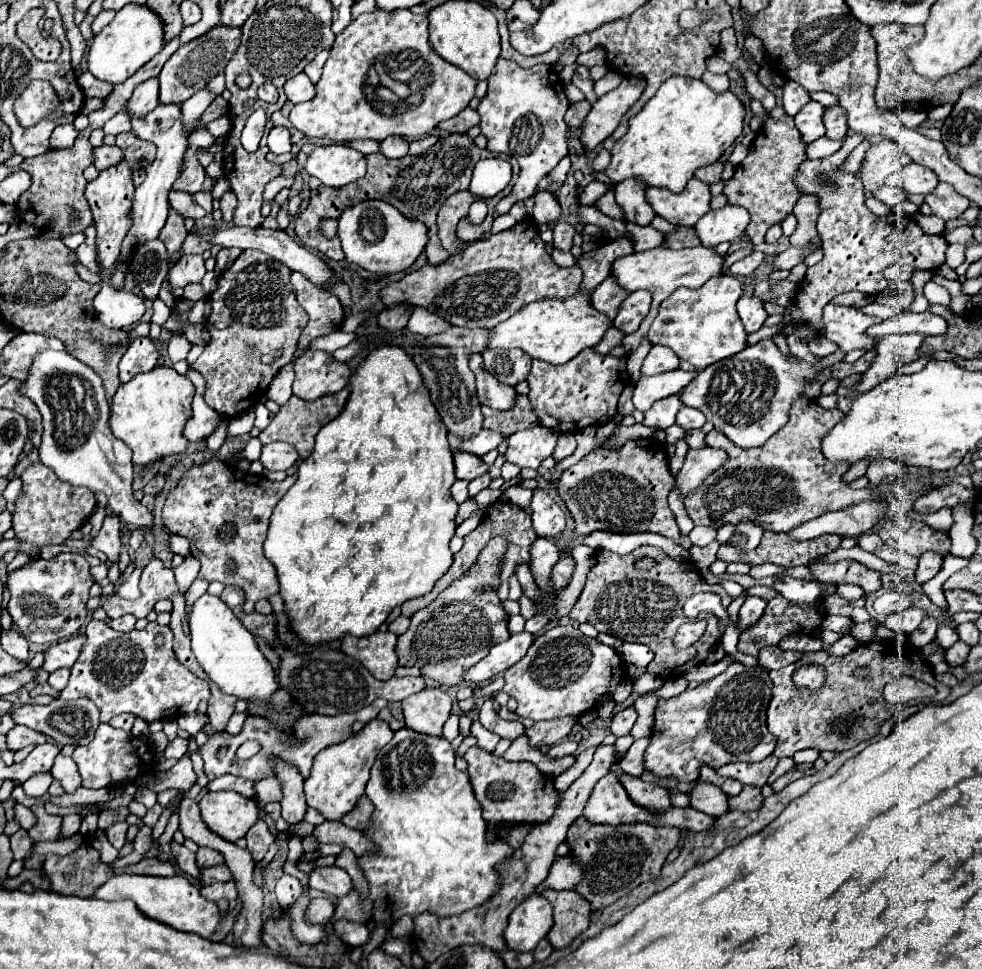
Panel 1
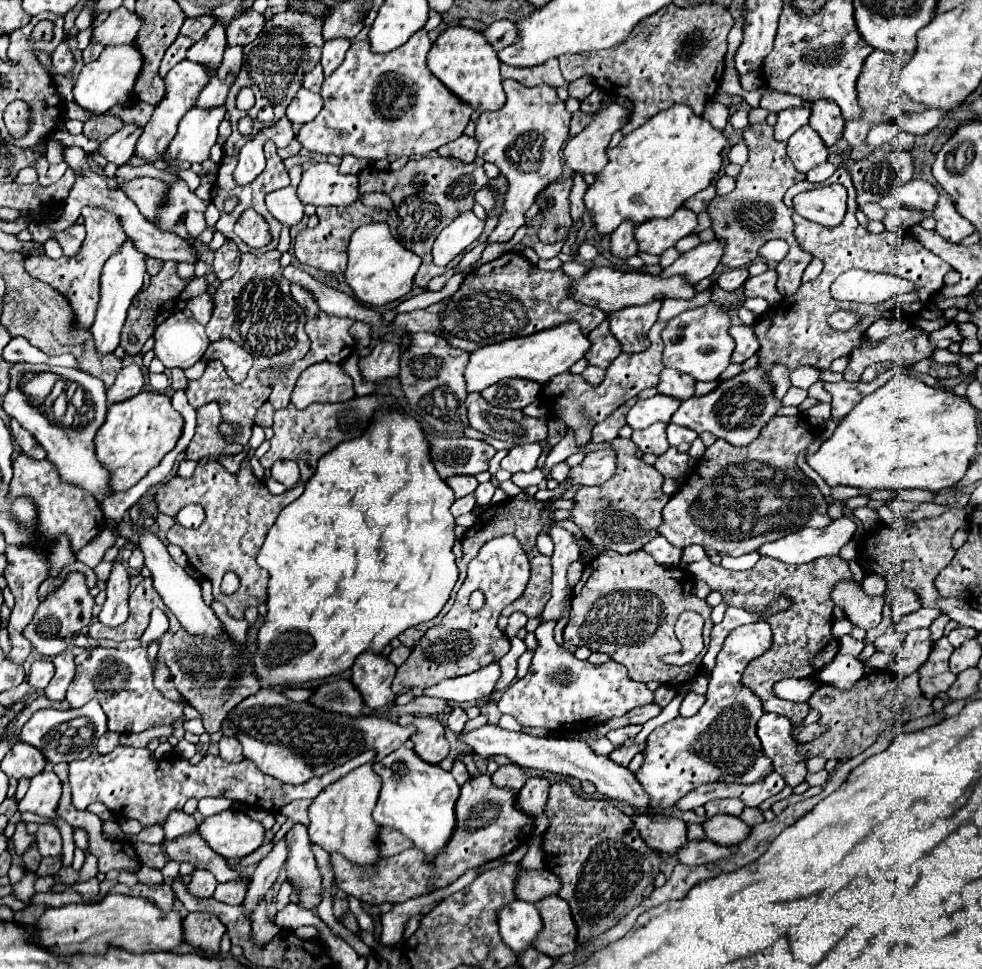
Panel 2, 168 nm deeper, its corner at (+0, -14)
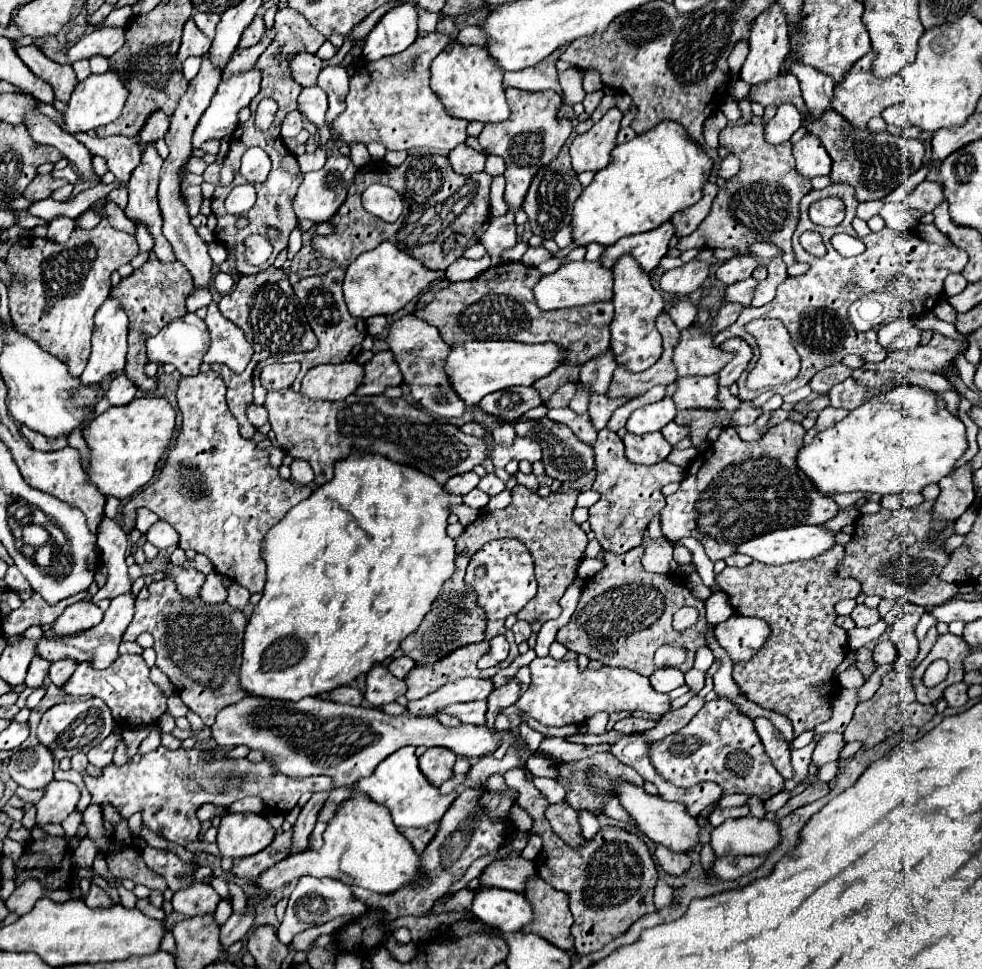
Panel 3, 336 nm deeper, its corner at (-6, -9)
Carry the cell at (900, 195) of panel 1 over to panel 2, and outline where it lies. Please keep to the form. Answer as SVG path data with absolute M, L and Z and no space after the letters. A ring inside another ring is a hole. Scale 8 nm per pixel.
M868 203L868 205L862 207L862 211L864 211L864 215L866 215L868 219L876 219L876 221L882 221L884 215L886 215L886 211L884 211L878 203Z

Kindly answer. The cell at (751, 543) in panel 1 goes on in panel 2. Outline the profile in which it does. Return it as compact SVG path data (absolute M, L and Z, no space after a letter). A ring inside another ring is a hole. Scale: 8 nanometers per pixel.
M754 551L754 553L748 553L748 555L742 555L742 557L722 557L722 567L726 569L734 569L734 571L746 571L750 569L756 561L760 559L760 555Z

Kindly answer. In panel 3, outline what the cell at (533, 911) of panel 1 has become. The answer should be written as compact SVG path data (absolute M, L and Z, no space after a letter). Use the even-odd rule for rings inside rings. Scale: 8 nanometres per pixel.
M480 888L474 896L472 912L504 934L520 932L534 918L534 908L524 894L500 888Z

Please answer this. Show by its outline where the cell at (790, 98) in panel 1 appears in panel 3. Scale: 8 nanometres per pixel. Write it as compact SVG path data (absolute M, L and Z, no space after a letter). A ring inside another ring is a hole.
M794 104L778 106L776 116L766 124L766 140L772 144L782 144L792 138L792 134L802 126L802 112Z

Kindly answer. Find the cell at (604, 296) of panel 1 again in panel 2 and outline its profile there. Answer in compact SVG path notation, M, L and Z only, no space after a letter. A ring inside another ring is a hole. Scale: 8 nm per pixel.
M608 321L598 325L590 335L590 351L584 355L590 365L596 365L600 369L606 369L618 355L620 355L620 345L614 339L614 335L608 329Z

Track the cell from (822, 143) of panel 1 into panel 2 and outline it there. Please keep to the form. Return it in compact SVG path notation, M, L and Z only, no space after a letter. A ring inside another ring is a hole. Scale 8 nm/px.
M828 161L828 163L822 163L820 167L814 167L814 169L806 175L806 179L808 179L810 183L824 183L834 171L836 171L836 165L832 165L832 163Z

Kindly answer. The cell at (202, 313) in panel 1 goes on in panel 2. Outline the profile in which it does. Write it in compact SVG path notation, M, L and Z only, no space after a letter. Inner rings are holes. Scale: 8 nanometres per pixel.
M174 311L154 331L154 355L166 369L188 369L202 359L210 345L204 325Z

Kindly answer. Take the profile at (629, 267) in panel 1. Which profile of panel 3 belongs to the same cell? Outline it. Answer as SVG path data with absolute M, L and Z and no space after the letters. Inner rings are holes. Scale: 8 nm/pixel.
M588 260L566 262L554 274L540 278L540 282L534 286L534 296L536 296L536 304L542 310L558 310L558 308L570 308L570 306L596 304L596 302L610 302L614 296L612 282L614 282L612 270L604 268L600 262L588 262Z

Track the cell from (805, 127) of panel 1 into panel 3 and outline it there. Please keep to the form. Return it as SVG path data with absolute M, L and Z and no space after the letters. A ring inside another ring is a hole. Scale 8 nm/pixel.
M804 134L804 138L798 140L792 150L794 150L794 158L796 158L796 170L802 176L814 178L814 176L830 174L832 160L816 136Z

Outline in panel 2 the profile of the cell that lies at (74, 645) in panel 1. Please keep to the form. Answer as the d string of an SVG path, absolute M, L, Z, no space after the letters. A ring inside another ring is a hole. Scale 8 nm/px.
M40 659L34 661L30 667L30 673L26 677L26 681L30 683L30 687L34 689L44 689L50 683L50 677L54 675L54 665L48 659Z

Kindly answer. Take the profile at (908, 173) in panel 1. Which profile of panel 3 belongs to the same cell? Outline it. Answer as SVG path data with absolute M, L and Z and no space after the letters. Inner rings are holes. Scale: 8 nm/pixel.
M924 180L920 186L912 190L912 194L906 198L906 204L910 208L918 208L920 212L932 212L934 206L938 206L944 200L942 186L938 182Z

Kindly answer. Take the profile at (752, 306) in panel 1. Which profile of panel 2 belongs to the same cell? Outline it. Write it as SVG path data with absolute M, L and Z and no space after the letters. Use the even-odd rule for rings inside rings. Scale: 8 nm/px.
M736 325L730 327L730 337L734 339L734 353L732 353L732 363L744 363L758 351L758 341L750 329L750 325Z

